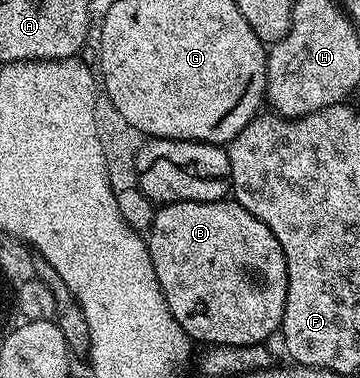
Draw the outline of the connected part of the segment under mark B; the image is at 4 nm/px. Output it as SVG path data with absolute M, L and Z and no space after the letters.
M184 201L183 203L167 203L159 206L154 212L154 220L148 232L148 246L150 248L150 260L152 269L156 269L156 281L160 281L160 289L166 298L170 315L176 317L176 321L189 335L195 344L217 345L219 347L253 347L265 344L270 334L277 332L282 326L284 317L284 305L288 293L288 269L284 261L284 253L280 249L280 241L248 209L244 209L239 203L233 201L219 201L217 203L197 203L196 201Z

